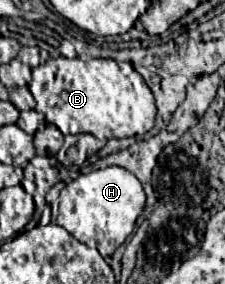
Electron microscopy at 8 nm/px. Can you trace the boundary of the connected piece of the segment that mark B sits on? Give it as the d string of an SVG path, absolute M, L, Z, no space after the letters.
M49 58L33 70L29 90L37 102L37 110L63 134L89 132L99 140L109 140L143 136L155 124L155 98L131 64L105 58Z

